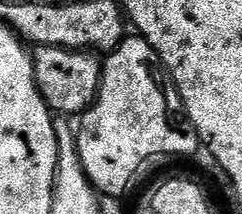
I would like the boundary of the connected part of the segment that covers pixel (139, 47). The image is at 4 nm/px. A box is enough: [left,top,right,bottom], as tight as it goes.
[75,37,199,196]

